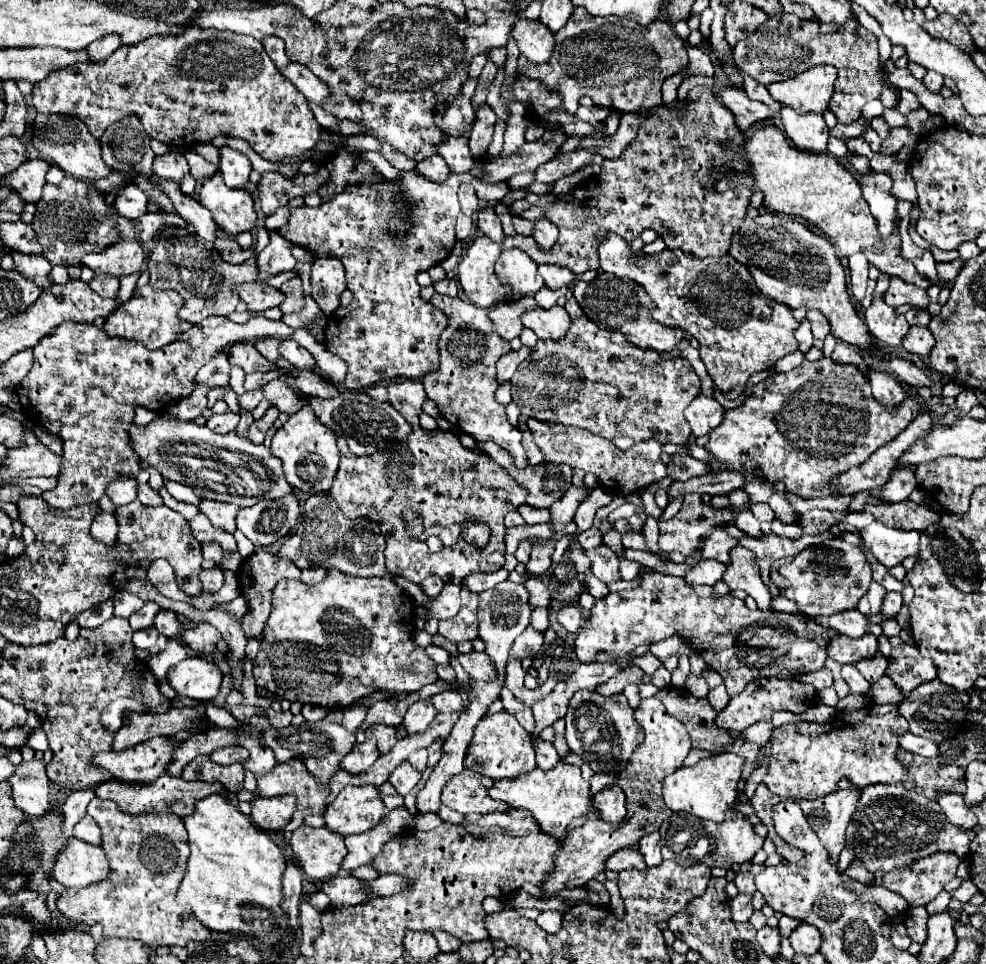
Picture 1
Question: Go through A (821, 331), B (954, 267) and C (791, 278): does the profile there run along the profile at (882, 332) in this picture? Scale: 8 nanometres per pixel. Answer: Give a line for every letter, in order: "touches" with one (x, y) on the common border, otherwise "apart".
A: apart
B: apart
C: touches (867, 326)

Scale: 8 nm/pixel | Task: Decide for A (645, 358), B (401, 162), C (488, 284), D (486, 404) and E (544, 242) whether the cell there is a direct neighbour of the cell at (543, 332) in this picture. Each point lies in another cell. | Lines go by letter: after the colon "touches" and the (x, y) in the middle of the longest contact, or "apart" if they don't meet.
A: touches (565, 333)
B: apart
C: apart
D: apart
E: apart

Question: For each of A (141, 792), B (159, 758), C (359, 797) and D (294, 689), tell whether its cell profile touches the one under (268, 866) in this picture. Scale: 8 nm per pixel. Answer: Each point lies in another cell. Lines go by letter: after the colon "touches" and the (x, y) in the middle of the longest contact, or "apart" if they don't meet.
A: touches (205, 797)
B: apart
C: apart
D: apart

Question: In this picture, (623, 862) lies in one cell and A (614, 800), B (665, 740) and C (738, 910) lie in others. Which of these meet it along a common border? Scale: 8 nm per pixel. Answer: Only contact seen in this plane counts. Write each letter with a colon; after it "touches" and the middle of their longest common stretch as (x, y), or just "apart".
A: apart
B: touches (614, 852)
C: apart

